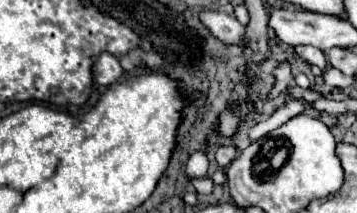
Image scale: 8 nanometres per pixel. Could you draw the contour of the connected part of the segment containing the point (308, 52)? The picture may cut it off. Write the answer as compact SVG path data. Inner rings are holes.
M297 45L297 47L295 47L295 53L297 53L303 61L307 61L307 63L311 63L311 65L317 65L321 71L327 71L327 61L325 61L325 55L323 55L323 51L319 51L317 47Z

